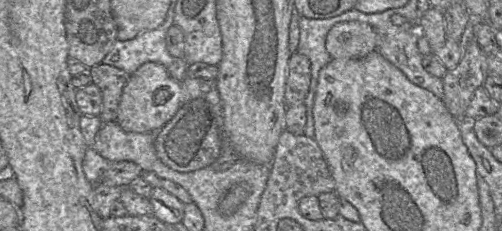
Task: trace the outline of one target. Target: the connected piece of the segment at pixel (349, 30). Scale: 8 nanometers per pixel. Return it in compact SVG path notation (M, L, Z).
M340 22L329 30L325 48L332 59L363 58L376 50L376 33L365 22Z

